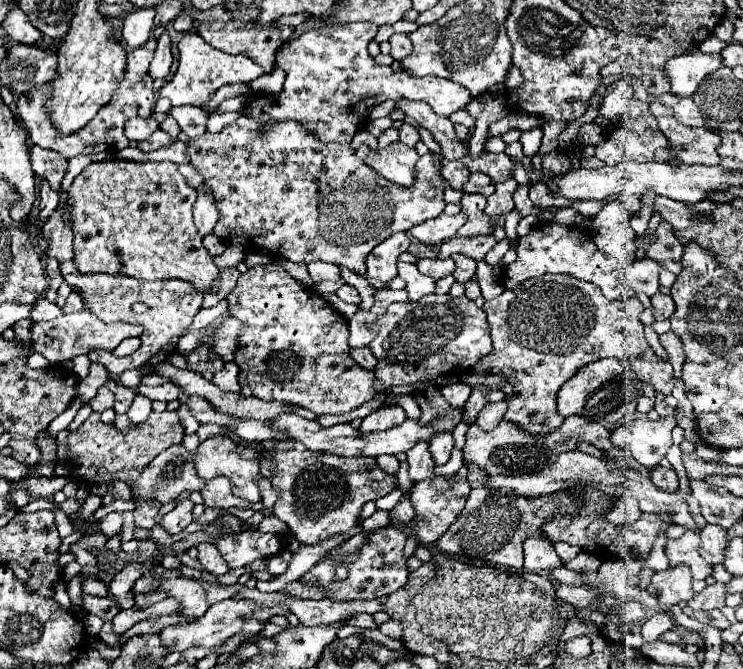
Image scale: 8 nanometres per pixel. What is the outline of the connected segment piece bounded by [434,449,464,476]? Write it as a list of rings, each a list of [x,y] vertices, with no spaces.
[[[453,449],[450,460],[445,465],[436,466],[434,472],[437,476],[453,476],[457,474],[463,466],[463,452]]]

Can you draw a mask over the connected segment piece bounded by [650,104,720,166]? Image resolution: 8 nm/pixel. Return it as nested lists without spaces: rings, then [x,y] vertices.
[[[652,104],[650,112],[658,120],[668,142],[676,148],[682,164],[700,164],[700,160],[706,166],[718,164],[720,158],[716,154],[716,146],[720,144],[720,136],[714,130],[684,126],[672,116],[670,108],[660,104]]]

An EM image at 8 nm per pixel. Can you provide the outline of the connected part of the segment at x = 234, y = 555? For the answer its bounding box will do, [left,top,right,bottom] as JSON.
[218,530,282,568]

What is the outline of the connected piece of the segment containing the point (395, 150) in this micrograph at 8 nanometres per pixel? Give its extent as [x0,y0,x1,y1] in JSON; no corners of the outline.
[366,142,418,186]

